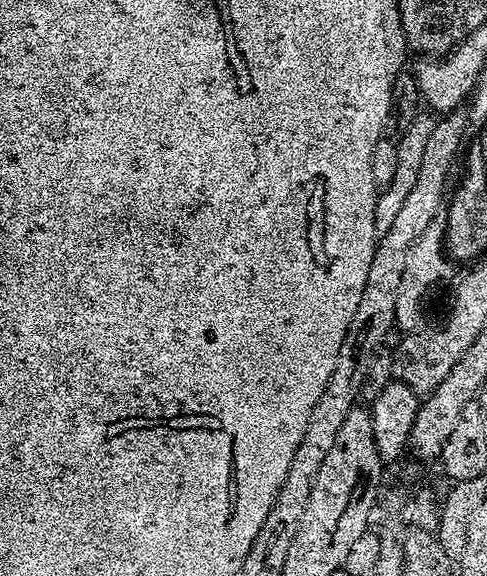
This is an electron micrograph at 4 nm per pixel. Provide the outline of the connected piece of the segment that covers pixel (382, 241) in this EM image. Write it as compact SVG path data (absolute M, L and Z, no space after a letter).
M452 111L435 122L430 139L426 139L426 152L422 154L422 163L418 167L414 187L410 187L410 195L406 195L394 223L390 223L385 233L379 234L374 259L370 259L370 275L366 275L366 288L362 291L358 311L354 311L354 319L346 331L346 339L342 339L342 347L338 351L338 363L334 363L334 371L322 395L318 395L318 403L314 403L310 411L306 431L294 451L294 459L290 459L290 471L254 543L262 539L262 531L274 531L272 535L280 535L278 531L295 531L298 527L298 519L310 495L312 477L318 475L318 467L322 467L322 459L326 459L326 451L330 451L330 443L334 443L334 439L338 436L338 427L342 427L346 415L357 404L360 384L363 382L363 377L368 374L369 364L376 353L374 352L376 344L383 339L384 332L397 320L395 303L398 283L401 282L402 271L405 270L406 253L413 246L418 235L425 230L426 225L438 216L445 204L444 184L447 183L448 172L451 171L452 164L460 153L460 144L464 141L464 129L466 130L465 114Z

